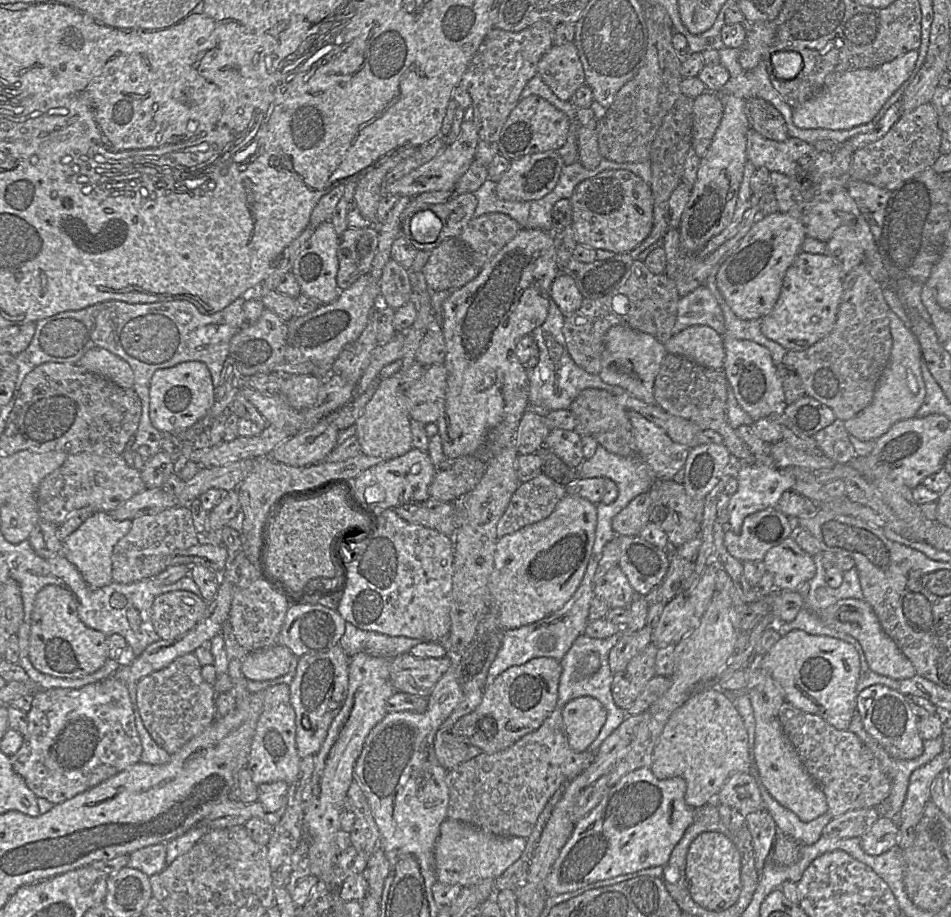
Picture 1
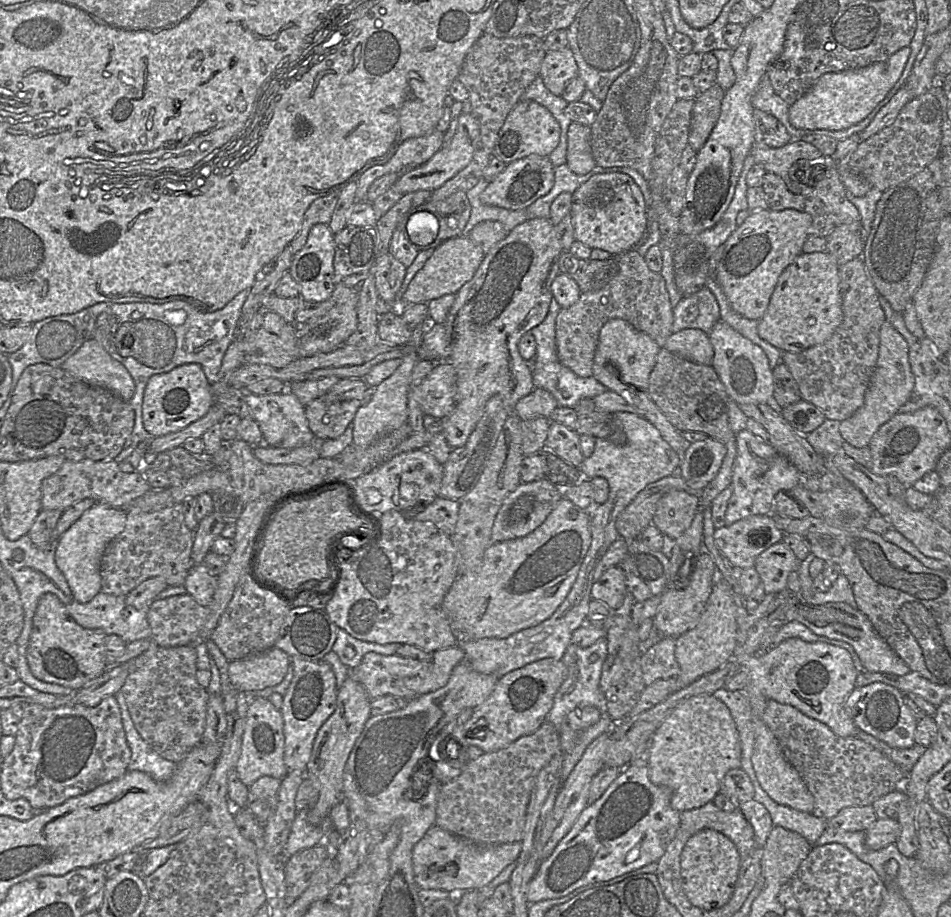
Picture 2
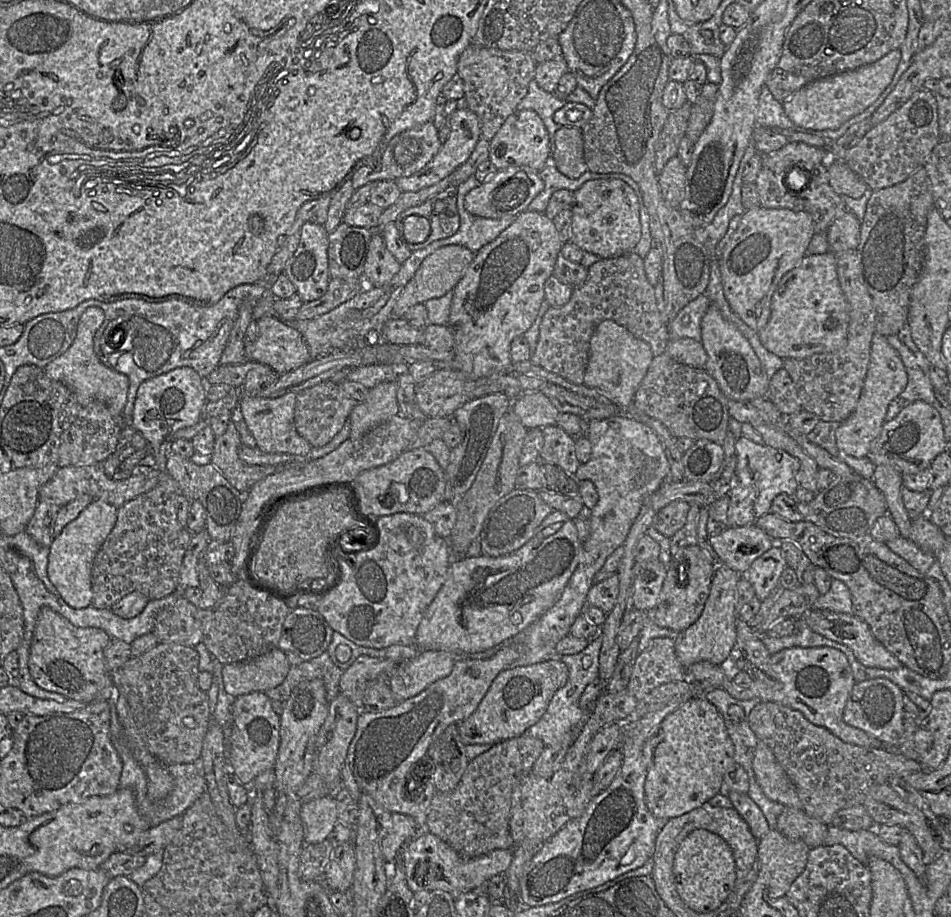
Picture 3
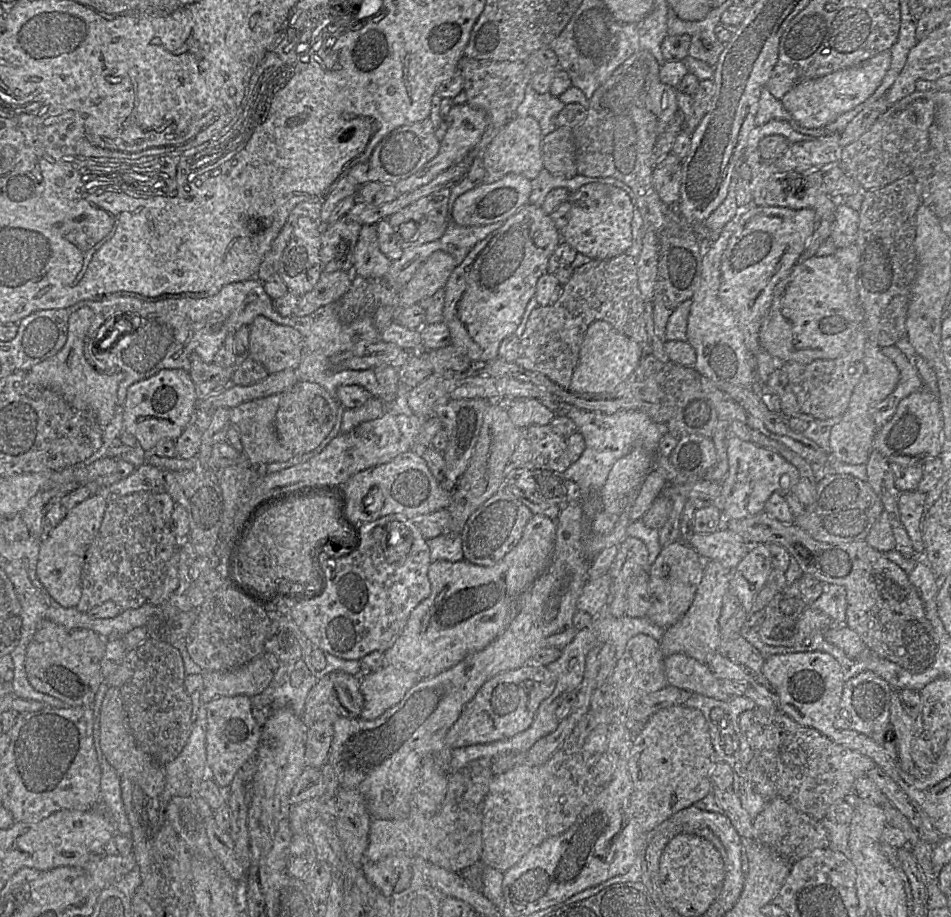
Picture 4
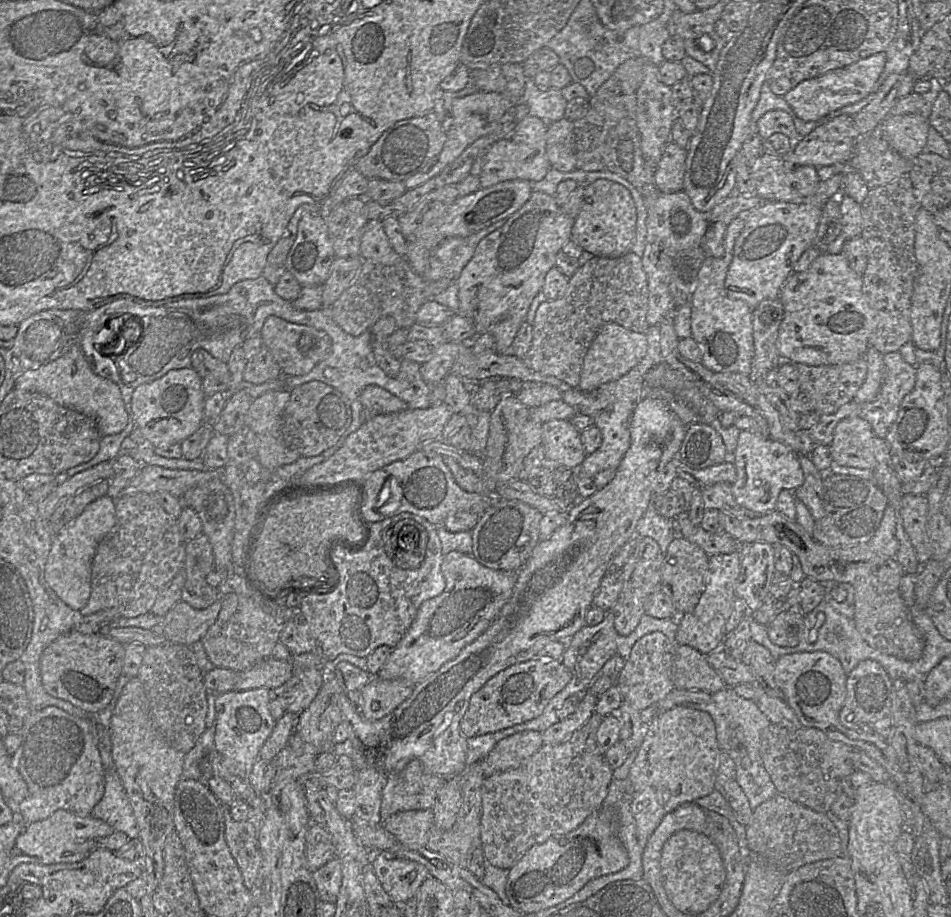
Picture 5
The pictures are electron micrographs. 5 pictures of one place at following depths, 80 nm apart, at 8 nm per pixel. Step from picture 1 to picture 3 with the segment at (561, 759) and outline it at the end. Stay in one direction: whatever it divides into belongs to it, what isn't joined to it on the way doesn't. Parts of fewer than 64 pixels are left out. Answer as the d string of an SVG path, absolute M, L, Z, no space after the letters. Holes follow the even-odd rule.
M520 735L492 745L490 749L470 760L458 786L447 793L436 792L427 812L425 831L434 834L465 858L475 858L496 849L513 849L509 820L512 798L524 776L531 773L545 745L542 740Z

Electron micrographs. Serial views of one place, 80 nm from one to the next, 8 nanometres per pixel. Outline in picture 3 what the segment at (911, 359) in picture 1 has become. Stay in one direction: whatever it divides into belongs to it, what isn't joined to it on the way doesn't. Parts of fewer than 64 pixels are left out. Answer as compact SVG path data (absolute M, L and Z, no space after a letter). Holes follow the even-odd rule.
M875 332L871 342L869 366L857 405L835 431L840 453L855 458L870 456L872 443L886 422L888 406L905 389L907 382L907 372L898 351L888 342L887 337Z

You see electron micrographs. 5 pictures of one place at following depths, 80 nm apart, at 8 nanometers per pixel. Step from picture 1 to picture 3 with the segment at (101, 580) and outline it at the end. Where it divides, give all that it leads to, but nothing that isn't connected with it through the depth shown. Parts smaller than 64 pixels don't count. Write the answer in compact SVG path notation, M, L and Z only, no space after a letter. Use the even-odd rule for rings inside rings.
M94 499L76 519L54 537L49 547L47 566L49 580L72 608L81 609L91 605L93 560L116 524L117 510L117 507L104 500Z

